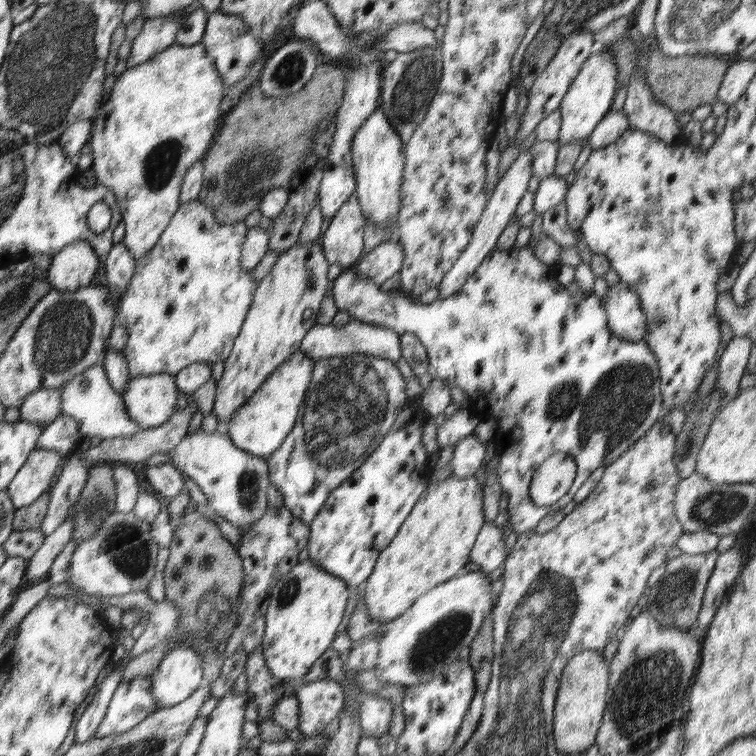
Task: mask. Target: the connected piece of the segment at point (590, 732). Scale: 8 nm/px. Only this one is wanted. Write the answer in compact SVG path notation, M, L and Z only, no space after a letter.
M603 649L583 650L564 667L553 710L553 739L556 750L570 755L585 752L595 743L609 684L609 667L604 663Z

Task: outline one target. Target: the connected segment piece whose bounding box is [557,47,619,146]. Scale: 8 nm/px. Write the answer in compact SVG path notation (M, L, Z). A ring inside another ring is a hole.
M599 47L594 48L588 55L588 60L584 62L577 78L572 81L572 85L558 109L561 113L561 126L557 142L559 146L587 140L594 128L611 111L614 95L617 94L619 88L616 80L618 70L616 70L614 60L612 53L602 51L602 48Z

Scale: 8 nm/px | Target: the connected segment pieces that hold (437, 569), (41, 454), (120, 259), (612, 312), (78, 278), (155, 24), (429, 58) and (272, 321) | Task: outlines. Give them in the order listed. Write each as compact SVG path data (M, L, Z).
M451 476L442 481L429 483L398 529L397 535L386 549L381 551L373 572L364 583L364 604L370 620L382 624L390 623L391 620L402 616L417 598L462 573L463 567L469 562L478 533L485 523L483 485L481 476L463 479Z
M35 448L29 454L28 460L21 466L20 472L7 489L16 509L32 505L46 489L50 488L52 476L56 474L60 462L62 453L58 450Z
M122 243L114 245L105 260L107 284L122 293L135 273L136 260Z
M625 285L610 287L603 298L607 323L615 335L632 342L645 342L645 318L638 295Z
M76 241L52 256L47 280L61 291L90 287L101 260L86 241Z
M166 15L146 19L143 27L133 40L130 54L126 58L126 68L134 68L147 62L159 52L175 44L177 32L183 25L182 15Z
M427 46L412 52L400 52L389 62L382 72L381 110L388 118L390 127L400 135L402 145L406 146L418 125L422 124L430 102L436 95L436 89L442 77L443 59L438 46Z
M299 240L281 253L270 273L258 282L233 350L224 362L223 375L216 381L212 412L220 422L219 428L249 401L274 369L299 350L302 339L316 324L320 303L328 292L328 267L320 241L303 243Z

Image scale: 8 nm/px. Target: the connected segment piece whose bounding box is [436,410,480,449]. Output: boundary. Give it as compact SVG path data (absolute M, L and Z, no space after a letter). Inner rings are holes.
M458 411L451 417L446 418L444 423L437 428L436 442L440 449L446 446L454 446L462 438L473 434L480 419L470 411Z

